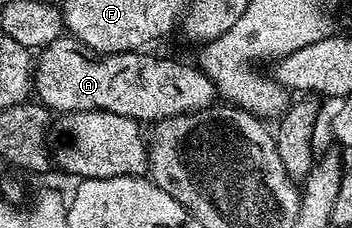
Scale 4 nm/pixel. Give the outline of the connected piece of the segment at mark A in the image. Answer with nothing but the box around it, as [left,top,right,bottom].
[33,37,215,121]

